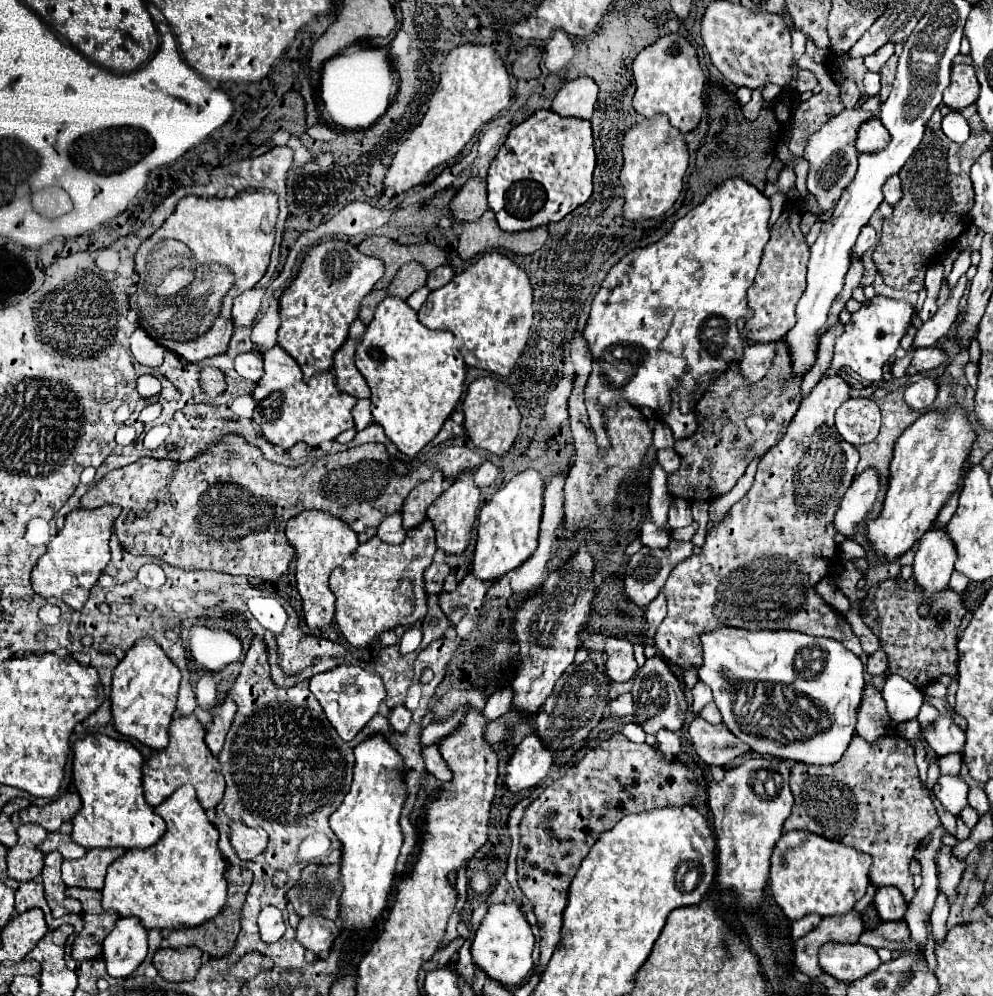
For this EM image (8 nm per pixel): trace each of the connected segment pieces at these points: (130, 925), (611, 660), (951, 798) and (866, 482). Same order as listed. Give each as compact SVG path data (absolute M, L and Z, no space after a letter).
M118 918L112 932L102 942L106 972L112 978L130 976L146 958L148 936L138 918Z
M608 638L604 646L604 666L612 682L628 682L636 674L632 644L624 638Z
M940 776L934 786L934 794L950 814L960 814L960 810L968 804L968 800L966 800L968 786L960 776L958 778Z
M866 470L854 478L852 486L840 500L840 506L834 516L836 532L846 536L854 534L856 524L860 524L866 518L866 514L872 510L878 488L880 488L880 482L878 482L876 470Z

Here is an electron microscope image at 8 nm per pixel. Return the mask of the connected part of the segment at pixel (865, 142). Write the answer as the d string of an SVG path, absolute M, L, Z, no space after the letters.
M868 118L868 120L862 122L862 126L858 128L856 148L858 148L860 152L880 150L880 148L886 144L886 138L890 138L890 134L886 134L886 128L882 126L880 118Z

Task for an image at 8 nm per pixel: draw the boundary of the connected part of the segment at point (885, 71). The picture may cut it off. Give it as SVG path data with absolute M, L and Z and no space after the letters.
M892 56L886 66L882 68L880 76L882 76L882 90L880 90L880 98L886 100L888 94L890 94L890 88L892 88L892 82L896 78L896 64L898 64L898 56Z

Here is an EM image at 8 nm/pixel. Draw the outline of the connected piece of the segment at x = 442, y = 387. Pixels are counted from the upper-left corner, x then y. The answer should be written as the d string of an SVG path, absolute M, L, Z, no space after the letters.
M386 296L368 324L362 342L356 350L356 368L364 376L366 384L372 390L372 416L374 422L384 428L388 440L406 456L416 456L442 428L442 424L456 410L462 388L466 366L460 354L460 343L448 330L426 328L418 322L418 312L414 312L402 298Z

